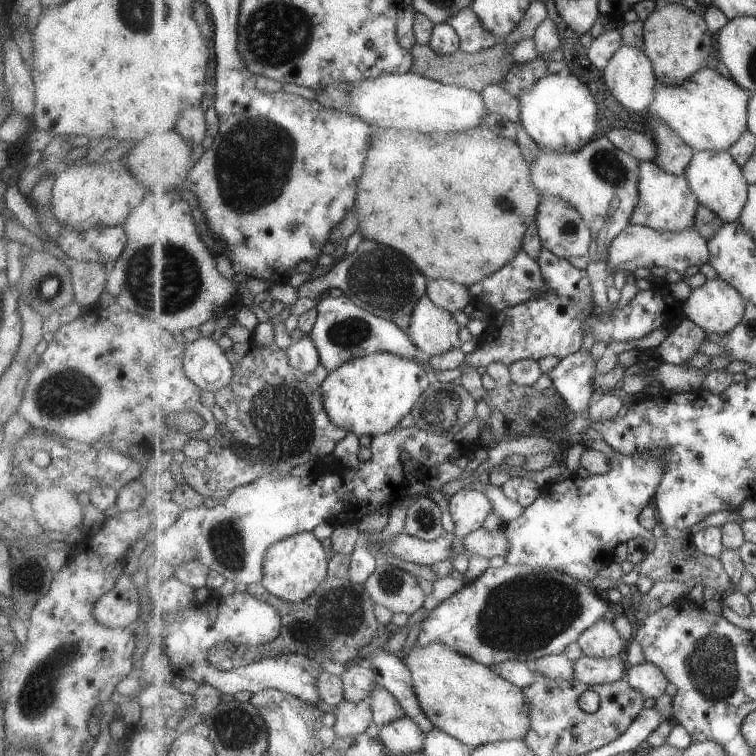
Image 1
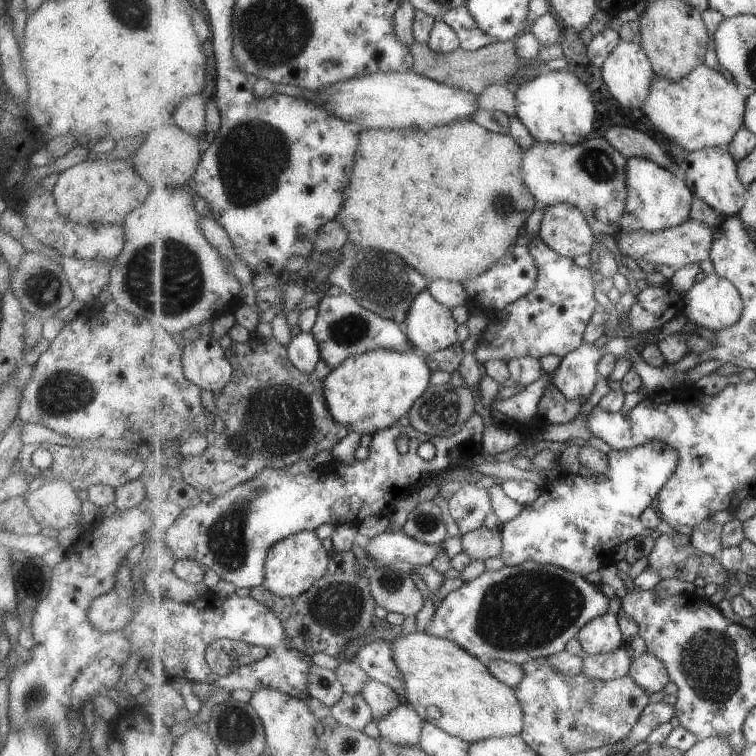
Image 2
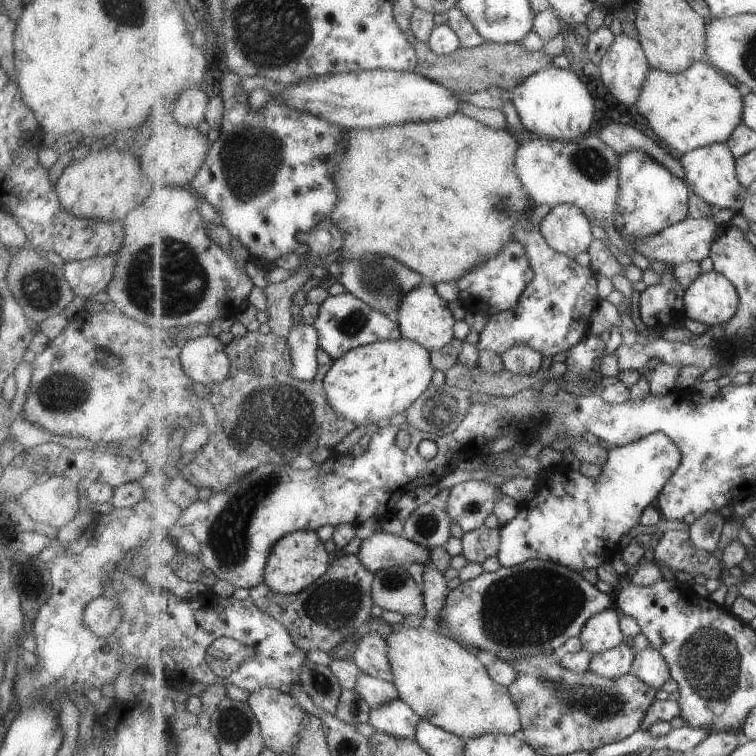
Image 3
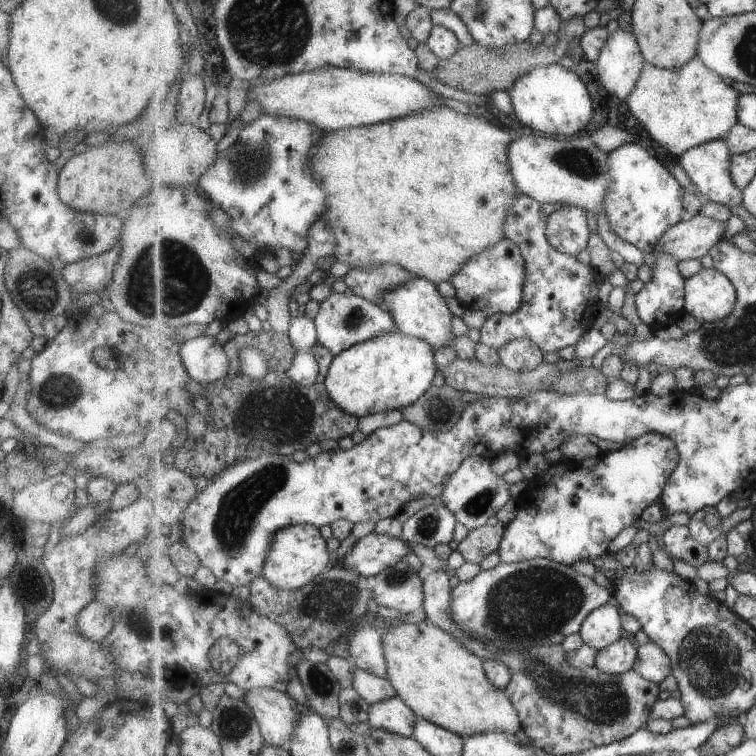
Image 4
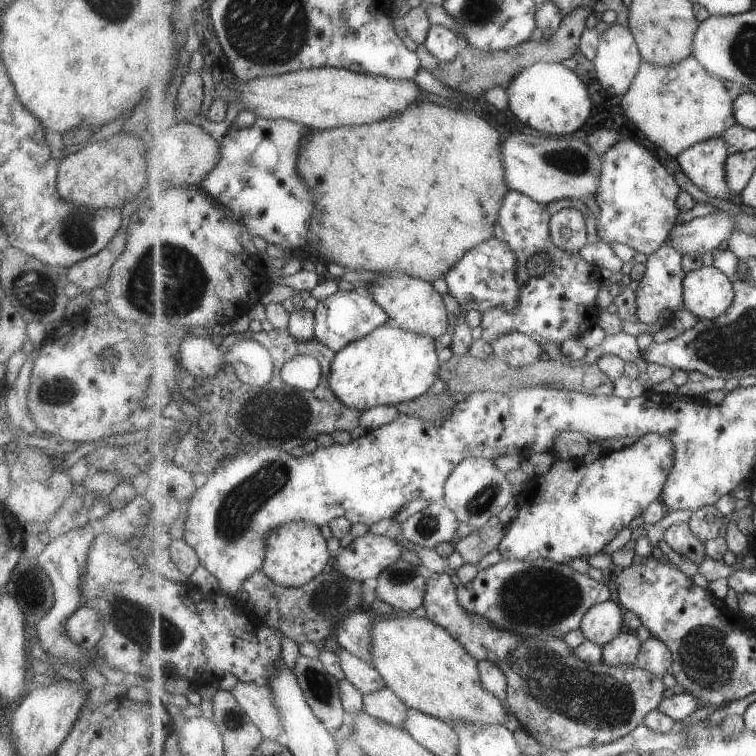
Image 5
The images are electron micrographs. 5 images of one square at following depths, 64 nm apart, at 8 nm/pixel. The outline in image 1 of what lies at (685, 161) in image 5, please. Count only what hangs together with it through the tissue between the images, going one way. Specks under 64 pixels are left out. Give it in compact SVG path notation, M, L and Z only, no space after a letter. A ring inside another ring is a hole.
M697 151L684 175L697 199L723 218L724 223L737 221L743 216L750 185L744 180L742 167L728 151Z

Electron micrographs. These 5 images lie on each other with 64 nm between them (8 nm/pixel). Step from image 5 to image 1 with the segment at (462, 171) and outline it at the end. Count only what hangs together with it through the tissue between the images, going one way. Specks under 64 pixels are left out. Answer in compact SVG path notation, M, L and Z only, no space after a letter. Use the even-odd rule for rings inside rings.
M486 127L443 134L377 129L368 142L364 174L357 186L353 210L363 239L401 252L428 280L448 279L469 288L517 257L527 228L536 221L542 200L532 184L528 160L514 139L497 136ZM427 138L435 138L437 142L425 144Z

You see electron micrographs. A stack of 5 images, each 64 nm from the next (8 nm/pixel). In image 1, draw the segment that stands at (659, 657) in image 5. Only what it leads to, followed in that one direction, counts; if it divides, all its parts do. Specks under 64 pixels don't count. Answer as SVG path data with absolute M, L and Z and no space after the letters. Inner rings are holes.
M647 660L636 666L628 666L627 674L631 686L647 699L663 696L670 683L667 674L660 667Z

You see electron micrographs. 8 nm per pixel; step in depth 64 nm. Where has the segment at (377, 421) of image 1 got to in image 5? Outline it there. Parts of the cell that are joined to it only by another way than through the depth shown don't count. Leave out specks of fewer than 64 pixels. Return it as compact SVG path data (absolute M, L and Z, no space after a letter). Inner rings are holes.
M394 323L385 324L377 330L373 330L371 334L348 344L341 352L336 352L337 356L330 366L330 377L328 378L329 384L331 384L330 389L335 392L335 396L343 404L349 408L361 410L361 412L375 406L396 406L401 402L415 400L428 392L427 390L440 379L442 362L438 354L439 349L440 346L435 338L403 330Z

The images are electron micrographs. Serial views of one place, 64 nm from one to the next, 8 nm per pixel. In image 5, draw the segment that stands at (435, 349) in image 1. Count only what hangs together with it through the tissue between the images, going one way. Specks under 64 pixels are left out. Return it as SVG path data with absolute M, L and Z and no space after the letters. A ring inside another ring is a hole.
M392 274L391 278L379 278L369 293L388 311L391 321L403 330L425 334L431 338L439 338L442 334L450 333L449 312L445 309L445 302L434 283L422 278L410 277L406 274Z

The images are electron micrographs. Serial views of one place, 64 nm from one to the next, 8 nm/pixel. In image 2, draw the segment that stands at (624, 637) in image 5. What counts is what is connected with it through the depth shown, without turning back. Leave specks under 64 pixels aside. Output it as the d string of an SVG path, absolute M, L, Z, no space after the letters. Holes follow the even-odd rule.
M627 645L618 650L585 657L583 674L591 679L609 681L630 675L633 658Z

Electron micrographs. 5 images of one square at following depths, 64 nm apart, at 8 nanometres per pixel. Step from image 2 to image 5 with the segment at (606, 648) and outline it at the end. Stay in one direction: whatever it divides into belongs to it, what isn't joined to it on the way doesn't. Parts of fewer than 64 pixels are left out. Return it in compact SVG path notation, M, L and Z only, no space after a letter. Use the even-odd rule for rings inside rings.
M608 600L589 609L581 628L587 641L604 647L626 629L624 620L624 607L619 602Z

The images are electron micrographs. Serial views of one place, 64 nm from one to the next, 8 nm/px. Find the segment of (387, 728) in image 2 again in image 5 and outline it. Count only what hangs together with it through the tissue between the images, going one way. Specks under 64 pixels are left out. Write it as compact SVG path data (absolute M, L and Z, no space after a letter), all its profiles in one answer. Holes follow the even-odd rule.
M391 689L364 696L365 713L385 724L405 730L409 707Z

